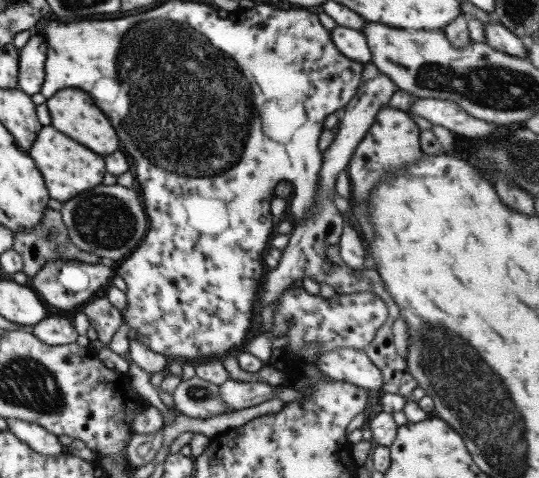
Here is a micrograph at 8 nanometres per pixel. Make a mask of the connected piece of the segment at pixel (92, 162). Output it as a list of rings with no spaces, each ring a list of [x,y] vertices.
[[[50,124],[42,127],[39,131],[28,154],[34,161],[40,175],[43,176],[50,198],[61,202],[71,199],[75,194],[79,194],[87,188],[97,186],[105,174],[105,162],[99,154],[91,152],[83,144],[71,140],[69,136],[57,132]]]

